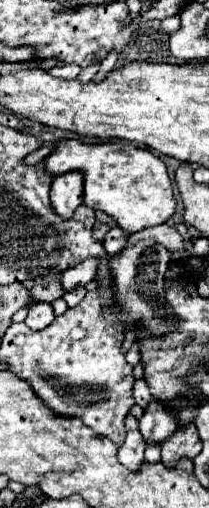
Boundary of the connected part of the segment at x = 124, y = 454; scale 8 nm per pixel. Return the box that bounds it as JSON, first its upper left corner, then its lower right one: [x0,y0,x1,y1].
[119,414,145,472]

